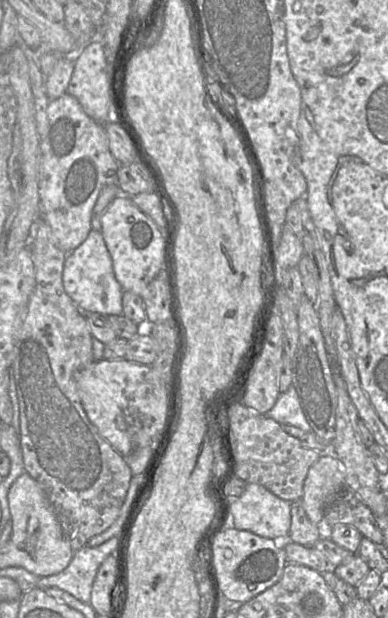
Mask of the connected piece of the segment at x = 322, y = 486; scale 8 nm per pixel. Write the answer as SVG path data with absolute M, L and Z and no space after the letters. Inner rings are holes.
M320 456L309 468L301 497L303 508L309 520L320 523L331 498L345 487L344 464L332 456Z

